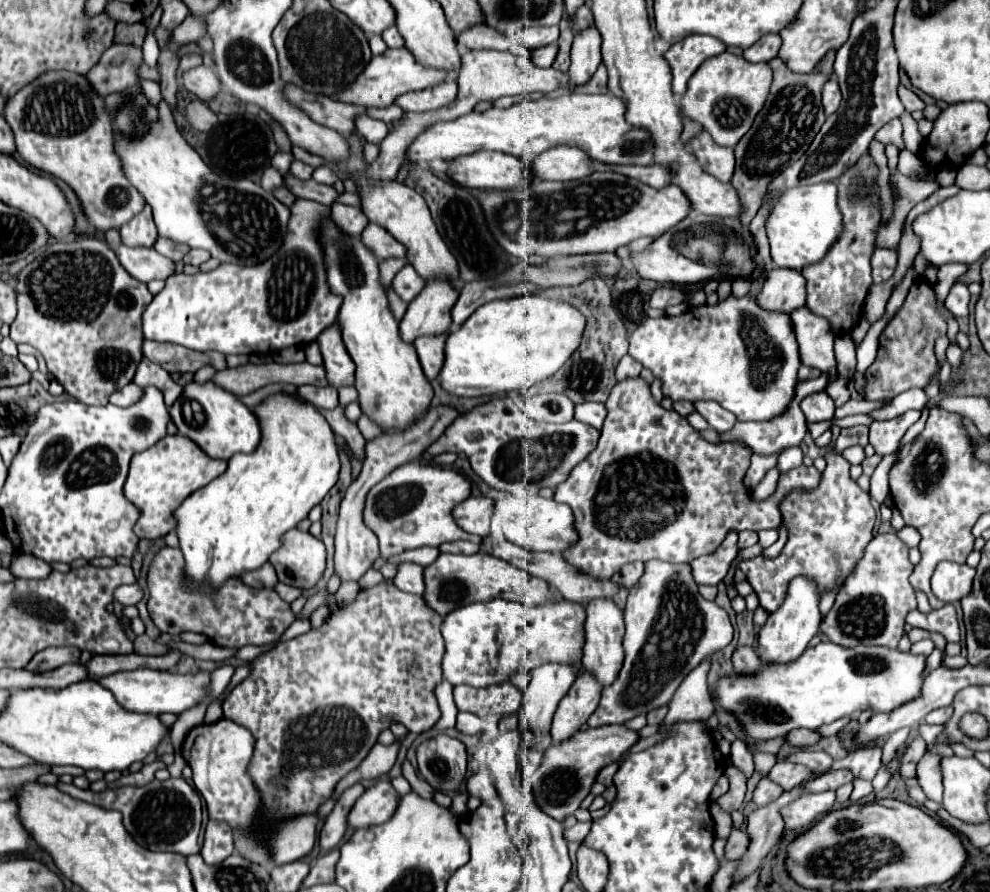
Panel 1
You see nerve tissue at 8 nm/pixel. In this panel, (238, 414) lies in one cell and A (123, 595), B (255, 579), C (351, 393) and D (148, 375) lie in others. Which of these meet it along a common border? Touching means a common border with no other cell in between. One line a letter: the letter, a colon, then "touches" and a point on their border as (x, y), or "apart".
A: apart
B: apart
C: apart
D: touches (179, 397)

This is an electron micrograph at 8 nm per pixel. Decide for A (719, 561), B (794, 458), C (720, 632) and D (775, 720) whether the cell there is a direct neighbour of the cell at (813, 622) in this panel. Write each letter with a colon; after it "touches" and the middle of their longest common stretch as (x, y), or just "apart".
A: apart
B: apart
C: apart
D: touches (788, 662)

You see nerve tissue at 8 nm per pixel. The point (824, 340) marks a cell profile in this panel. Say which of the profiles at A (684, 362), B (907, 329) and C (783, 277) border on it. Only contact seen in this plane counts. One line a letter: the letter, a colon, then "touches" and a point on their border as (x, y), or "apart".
A: touches (796, 340)
B: apart
C: touches (797, 309)

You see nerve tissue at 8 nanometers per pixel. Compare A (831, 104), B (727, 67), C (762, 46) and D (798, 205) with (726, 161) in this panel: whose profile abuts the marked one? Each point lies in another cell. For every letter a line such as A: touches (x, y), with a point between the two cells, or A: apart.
A: apart
B: touches (715, 141)
C: apart
D: apart

